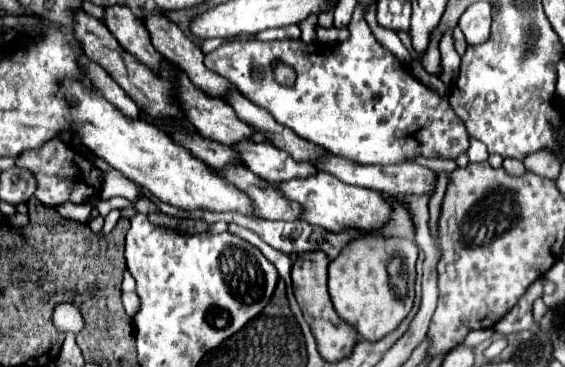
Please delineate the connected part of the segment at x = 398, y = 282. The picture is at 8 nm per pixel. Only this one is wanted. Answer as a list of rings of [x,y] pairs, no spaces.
[[[352,239],[328,268],[328,291],[336,313],[368,341],[388,335],[412,309],[416,257],[418,247],[410,239]]]

